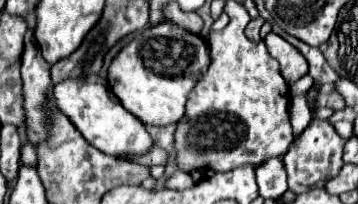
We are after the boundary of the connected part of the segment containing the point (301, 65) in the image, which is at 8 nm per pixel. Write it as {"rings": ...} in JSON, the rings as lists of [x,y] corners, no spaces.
{"rings":[[[268,33],[264,43],[266,43],[270,55],[280,63],[280,73],[284,75],[284,79],[288,79],[288,85],[294,85],[302,75],[308,73],[306,57],[286,39],[282,39],[276,33]]]}

